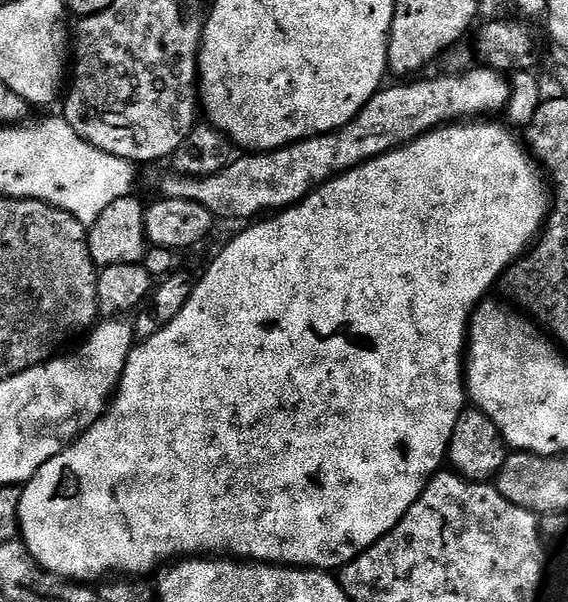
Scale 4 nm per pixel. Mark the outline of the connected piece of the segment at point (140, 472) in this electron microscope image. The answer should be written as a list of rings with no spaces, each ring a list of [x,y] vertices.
[[[466,120],[461,124],[443,124],[436,130],[422,134],[407,146],[399,146],[396,150],[389,150],[386,154],[376,156],[348,172],[336,175],[329,182],[325,182],[323,186],[313,190],[301,202],[267,217],[270,218],[267,222],[255,221],[250,224],[255,224],[255,226],[240,231],[211,260],[210,267],[202,274],[202,279],[197,279],[194,282],[192,296],[188,296],[188,304],[184,304],[184,308],[180,308],[180,316],[176,316],[176,320],[172,320],[172,324],[168,324],[163,330],[156,332],[156,336],[152,336],[147,342],[138,342],[130,351],[126,358],[122,379],[118,381],[117,391],[110,405],[106,407],[106,412],[101,414],[90,427],[82,431],[65,450],[52,456],[52,460],[48,460],[48,464],[44,464],[44,468],[40,468],[40,472],[36,472],[36,476],[32,476],[30,481],[22,486],[18,525],[21,541],[25,542],[31,556],[45,570],[56,576],[68,578],[72,582],[90,584],[93,583],[93,578],[102,580],[107,576],[150,576],[146,574],[152,573],[151,575],[153,575],[159,568],[165,567],[175,560],[185,559],[187,556],[229,556],[235,560],[273,562],[276,566],[301,566],[327,572],[338,572],[353,558],[359,558],[367,548],[380,541],[409,512],[414,501],[425,490],[427,481],[439,473],[447,461],[456,420],[460,420],[462,411],[468,406],[464,359],[468,349],[470,318],[473,317],[474,310],[489,295],[486,293],[493,286],[495,289],[499,285],[507,268],[535,245],[536,239],[543,233],[552,214],[552,194],[548,189],[547,179],[544,177],[539,163],[535,161],[531,151],[523,145],[520,138],[520,143],[518,143],[517,136],[508,127],[501,126],[500,123],[494,121],[498,120]]]

